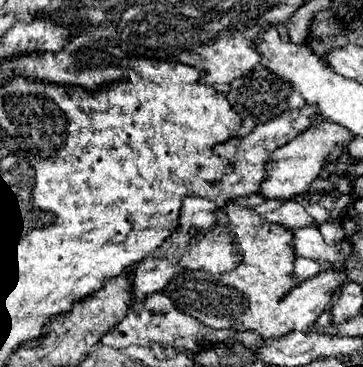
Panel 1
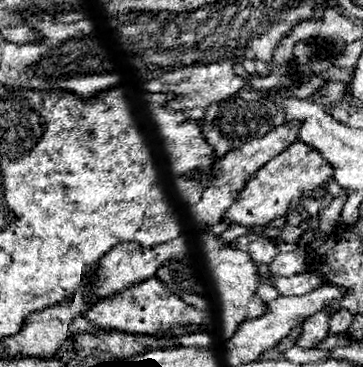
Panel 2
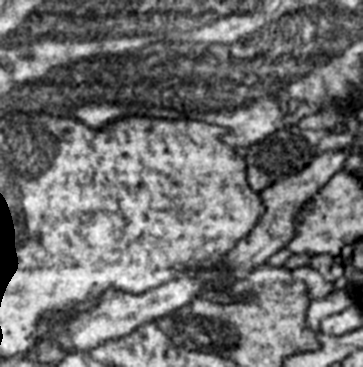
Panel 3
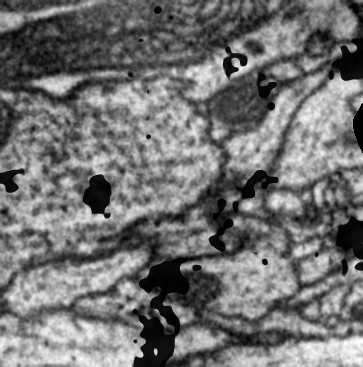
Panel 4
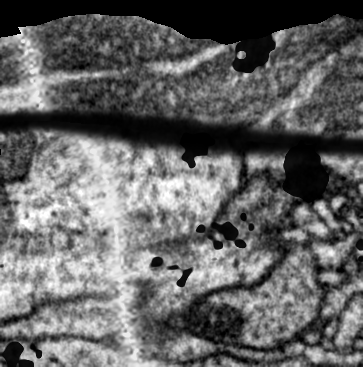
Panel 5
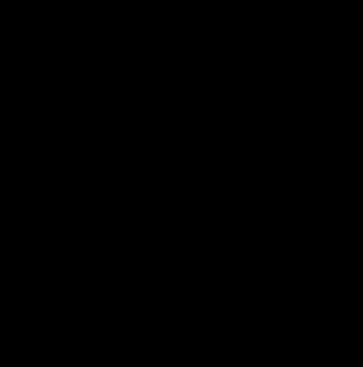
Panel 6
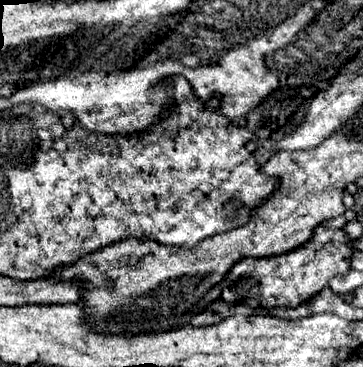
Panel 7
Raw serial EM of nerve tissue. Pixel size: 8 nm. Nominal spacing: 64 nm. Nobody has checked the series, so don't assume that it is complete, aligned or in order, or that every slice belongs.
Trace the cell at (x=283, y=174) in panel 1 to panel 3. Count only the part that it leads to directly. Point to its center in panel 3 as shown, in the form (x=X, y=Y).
(x=339, y=215)

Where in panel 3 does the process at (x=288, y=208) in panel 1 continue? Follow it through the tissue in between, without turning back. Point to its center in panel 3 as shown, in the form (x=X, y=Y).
(x=318, y=288)

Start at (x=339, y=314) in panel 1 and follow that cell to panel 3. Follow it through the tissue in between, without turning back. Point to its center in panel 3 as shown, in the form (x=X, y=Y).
(x=355, y=366)

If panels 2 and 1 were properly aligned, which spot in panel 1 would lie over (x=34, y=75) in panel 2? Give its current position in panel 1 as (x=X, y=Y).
(x=52, y=76)

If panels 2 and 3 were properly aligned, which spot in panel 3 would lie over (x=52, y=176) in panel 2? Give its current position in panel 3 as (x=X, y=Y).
(x=67, y=195)

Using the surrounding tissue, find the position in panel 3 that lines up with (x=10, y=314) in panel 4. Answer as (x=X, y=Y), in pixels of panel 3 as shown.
(x=36, y=346)

